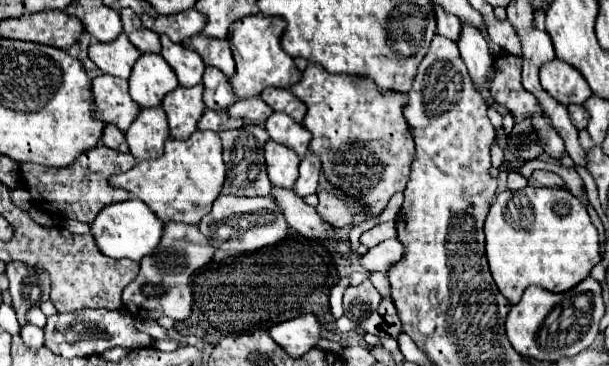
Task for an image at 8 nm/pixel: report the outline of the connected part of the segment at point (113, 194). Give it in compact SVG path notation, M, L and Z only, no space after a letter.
M96 145L94 149L80 155L68 167L44 167L44 165L20 163L20 173L24 177L26 191L30 193L36 209L62 217L62 219L76 219L82 223L92 223L104 207L128 199L128 191L110 187L108 177L114 173L124 173L132 169L134 165L136 165L136 159L132 153L118 153L104 145Z

